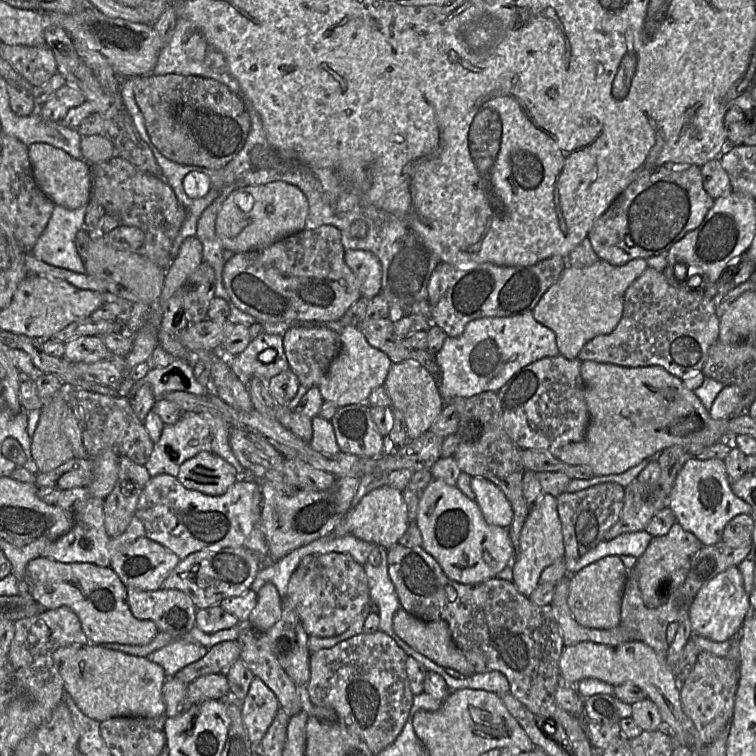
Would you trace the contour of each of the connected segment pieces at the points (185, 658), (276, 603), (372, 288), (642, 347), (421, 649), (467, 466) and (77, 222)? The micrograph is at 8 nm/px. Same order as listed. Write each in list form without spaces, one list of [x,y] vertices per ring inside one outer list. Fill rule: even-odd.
[[[175,639],[146,658],[161,666],[169,678],[174,677],[183,667],[204,657],[207,652],[208,648],[198,643]]]
[[[270,582],[258,591],[258,601],[249,617],[249,625],[263,634],[270,630],[281,618],[282,598],[277,588]]]
[[[364,250],[345,251],[345,262],[354,273],[360,294],[368,300],[381,292],[382,269],[378,258]]]
[[[646,268],[626,290],[622,317],[615,329],[610,334],[596,336],[587,342],[577,359],[581,362],[590,360],[630,368],[660,366],[681,380],[702,371],[710,347],[718,341],[719,318],[715,314],[714,300],[702,290],[701,281],[692,285],[677,282],[677,286],[672,286],[663,272]]]
[[[400,609],[393,617],[393,630],[410,647],[443,668],[452,668],[464,677],[475,674],[473,666],[454,644],[445,621],[423,621]]]
[[[485,391],[472,397],[455,397],[445,404],[452,404],[459,413],[459,425],[456,431],[458,446],[454,458],[461,472],[471,477],[483,477],[498,486],[510,502],[513,520],[508,528],[513,546],[513,554],[508,561],[511,569],[519,552],[520,532],[529,515],[530,507],[526,503],[522,490],[525,468],[521,459],[521,449],[502,426],[501,405],[497,392]]]
[[[87,205],[77,209],[55,206],[49,222],[30,253],[57,268],[86,274],[82,257],[76,249],[75,236],[85,226]]]

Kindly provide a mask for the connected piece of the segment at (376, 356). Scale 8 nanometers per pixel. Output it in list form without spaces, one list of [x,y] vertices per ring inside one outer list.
[[[356,325],[341,328],[339,337],[341,350],[319,385],[323,400],[334,403],[337,408],[368,403],[372,391],[384,385],[392,362],[384,352],[369,344]]]

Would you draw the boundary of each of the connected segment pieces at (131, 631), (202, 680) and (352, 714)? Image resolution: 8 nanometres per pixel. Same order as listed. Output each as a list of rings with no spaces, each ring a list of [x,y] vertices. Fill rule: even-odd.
[[[37,557],[27,564],[27,579],[33,598],[46,610],[62,606],[70,608],[80,619],[84,633],[90,643],[118,643],[145,645],[153,641],[160,632],[151,620],[139,620],[132,614],[128,604],[128,591],[116,572],[110,567],[101,567],[88,562],[63,563],[52,559]]]
[[[207,674],[187,684],[187,696],[192,705],[206,700],[224,701],[230,698],[228,679],[225,674]]]
[[[380,630],[372,634],[360,633],[331,648],[318,650],[310,655],[311,676],[307,685],[310,701],[333,709],[339,724],[358,736],[376,755],[395,741],[409,717],[414,694],[406,673],[407,658],[395,640]]]

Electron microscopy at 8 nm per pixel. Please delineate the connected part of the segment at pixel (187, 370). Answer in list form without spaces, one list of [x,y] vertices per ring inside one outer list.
[[[174,359],[166,367],[151,368],[143,379],[134,383],[134,391],[144,382],[151,386],[156,399],[173,391],[190,392],[195,395],[214,391],[212,386],[204,387],[196,380],[192,362],[181,359]]]

